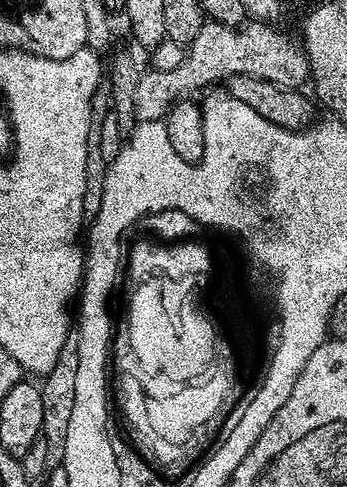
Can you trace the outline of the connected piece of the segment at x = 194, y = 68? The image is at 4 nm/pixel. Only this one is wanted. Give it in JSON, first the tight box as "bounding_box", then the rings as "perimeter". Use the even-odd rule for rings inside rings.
{"bounding_box":[133,19,311,120],"perimeter":[[[208,19],[201,26],[201,34],[197,34],[197,38],[193,38],[193,42],[186,49],[184,61],[179,66],[168,72],[147,70],[140,75],[137,90],[133,97],[137,120],[163,120],[176,98],[190,97],[195,94],[191,92],[197,91],[198,88],[203,88],[206,84],[215,84],[219,79],[220,83],[224,78],[233,74],[253,74],[257,78],[265,78],[265,82],[273,82],[282,88],[302,89],[304,87],[302,84],[306,80],[308,83],[311,76],[311,64],[307,61],[306,51],[296,41],[295,45],[293,41],[286,40],[281,33],[274,32],[271,28],[274,27],[264,26],[259,22],[230,28],[224,24],[219,24],[216,20]]]}

